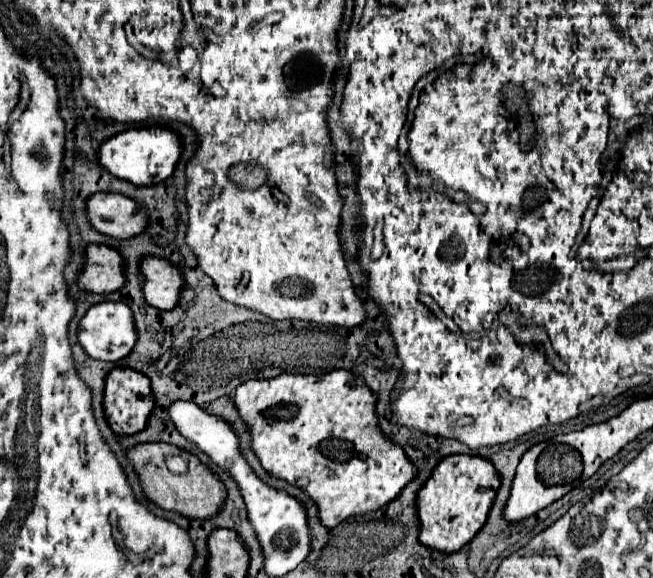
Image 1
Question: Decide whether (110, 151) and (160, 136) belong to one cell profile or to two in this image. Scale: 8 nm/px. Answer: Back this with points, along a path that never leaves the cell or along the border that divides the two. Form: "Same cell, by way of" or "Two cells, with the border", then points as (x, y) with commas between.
Same cell, by way of (107, 152), (110, 143), (121, 149)

